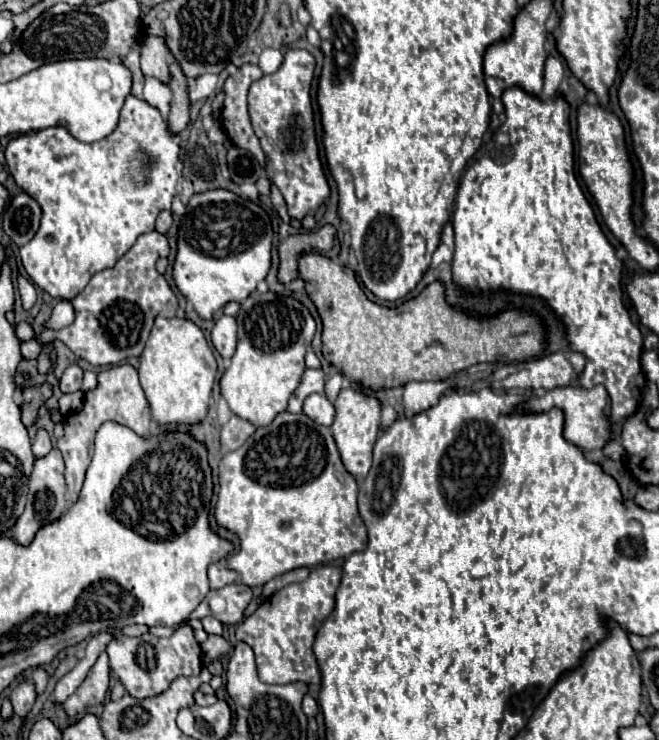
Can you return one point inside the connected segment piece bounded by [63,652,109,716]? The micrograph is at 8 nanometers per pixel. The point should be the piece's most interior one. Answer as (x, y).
(93, 689)

